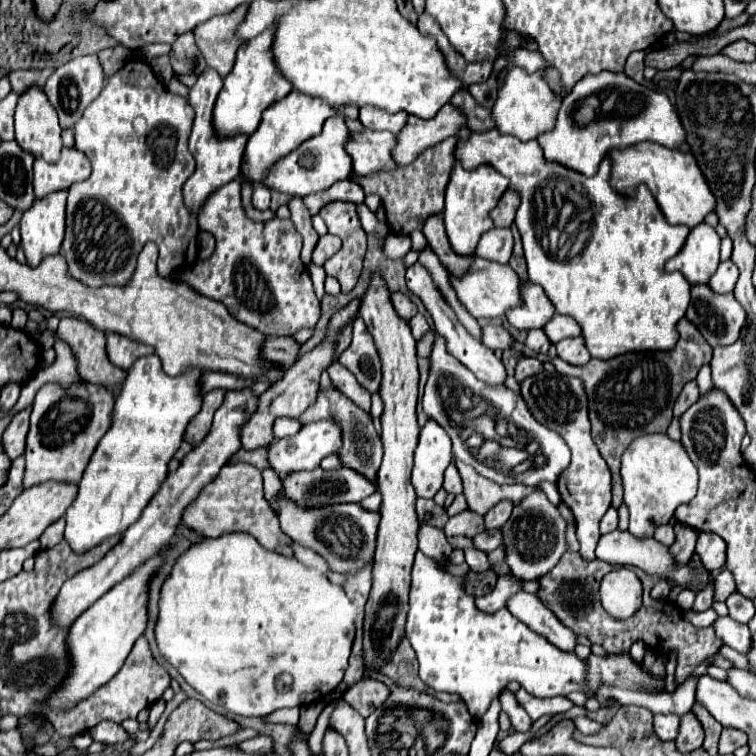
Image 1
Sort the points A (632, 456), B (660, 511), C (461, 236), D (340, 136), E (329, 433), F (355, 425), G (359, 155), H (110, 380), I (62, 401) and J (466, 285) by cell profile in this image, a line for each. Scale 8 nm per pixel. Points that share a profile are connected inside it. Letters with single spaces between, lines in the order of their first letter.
A B
C
D
E
F
G
H
I
J

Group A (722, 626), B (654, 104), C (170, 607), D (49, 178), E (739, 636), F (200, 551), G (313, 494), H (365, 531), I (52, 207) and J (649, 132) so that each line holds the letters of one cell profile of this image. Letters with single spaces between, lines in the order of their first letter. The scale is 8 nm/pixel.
A E
B J
C F
D
G
H
I

